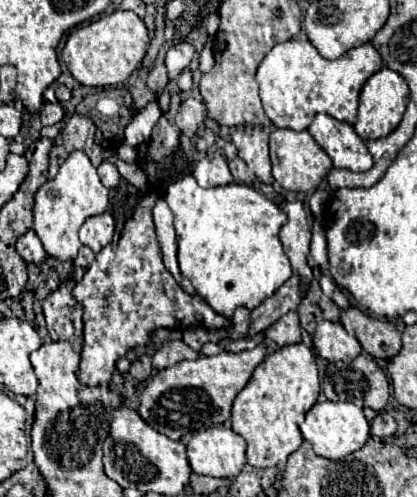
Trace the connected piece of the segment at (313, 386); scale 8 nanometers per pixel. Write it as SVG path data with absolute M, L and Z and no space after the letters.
M302 342L278 348L258 364L232 406L232 430L248 444L246 458L250 466L282 468L286 464L286 458L304 442L298 424L316 404L318 392L320 380L314 354Z

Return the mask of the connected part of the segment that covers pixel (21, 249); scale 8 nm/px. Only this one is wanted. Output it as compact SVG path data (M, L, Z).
M28 230L26 234L18 236L18 240L16 240L16 252L24 258L24 262L32 262L32 264L42 264L44 258L46 258L42 242L38 240L34 230Z

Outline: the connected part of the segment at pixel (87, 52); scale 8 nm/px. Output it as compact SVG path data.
M114 10L110 16L102 16L88 26L80 26L70 32L64 48L62 60L66 62L70 74L84 86L114 86L128 80L128 76L142 64L150 46L150 36L146 24L134 14L124 10Z

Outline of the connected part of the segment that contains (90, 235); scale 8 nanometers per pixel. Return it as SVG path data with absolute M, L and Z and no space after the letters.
M108 212L88 218L80 228L80 242L92 248L92 252L100 252L106 244L112 242L112 236L114 236L114 218Z

